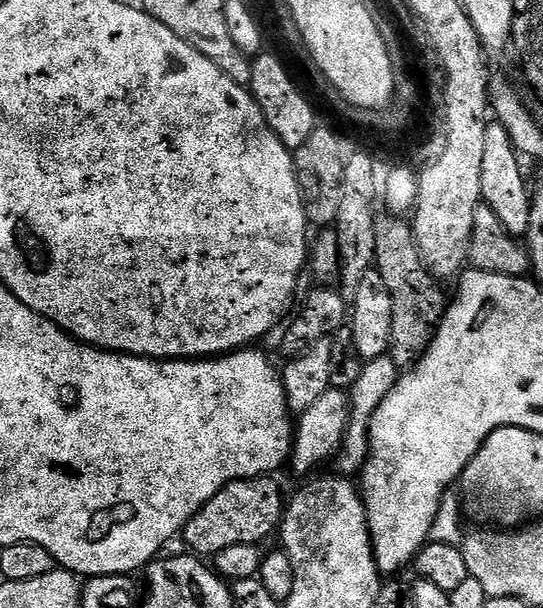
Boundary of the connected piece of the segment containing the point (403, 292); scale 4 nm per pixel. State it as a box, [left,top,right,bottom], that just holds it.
[375,218,446,369]

